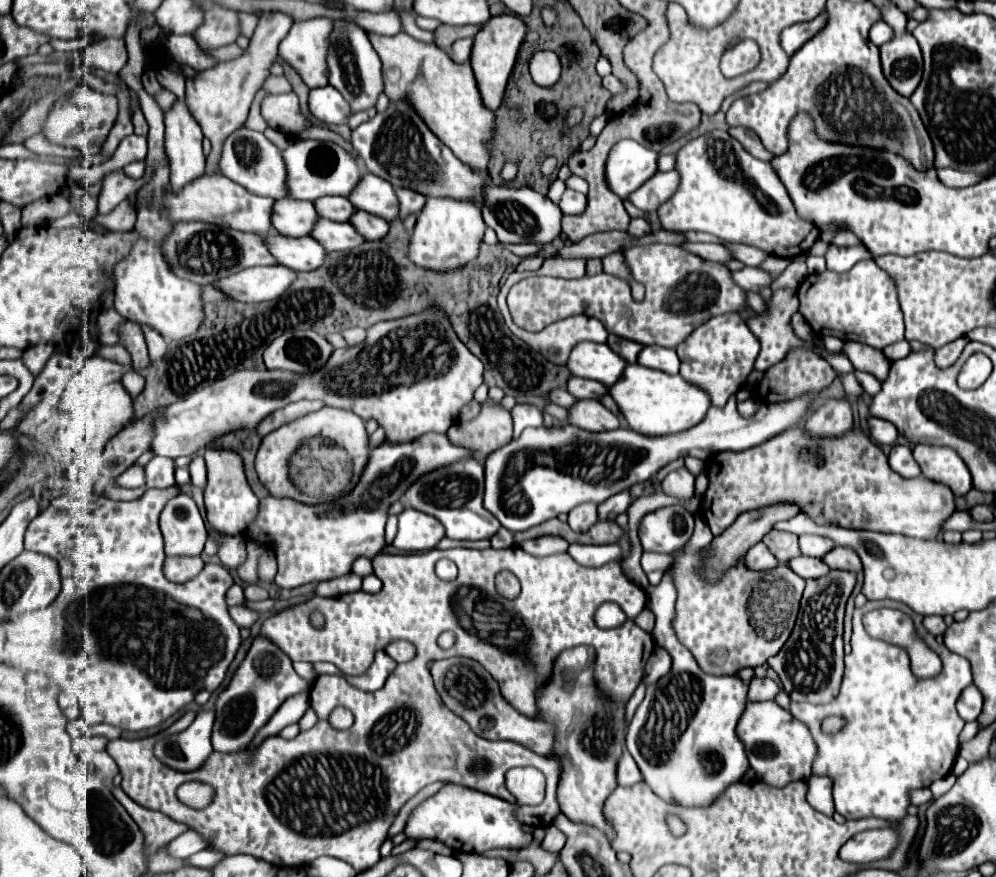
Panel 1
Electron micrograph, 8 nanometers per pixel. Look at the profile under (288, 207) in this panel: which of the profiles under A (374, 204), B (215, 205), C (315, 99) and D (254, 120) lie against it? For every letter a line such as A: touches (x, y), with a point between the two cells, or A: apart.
A: apart
B: touches (270, 216)
C: apart
D: apart

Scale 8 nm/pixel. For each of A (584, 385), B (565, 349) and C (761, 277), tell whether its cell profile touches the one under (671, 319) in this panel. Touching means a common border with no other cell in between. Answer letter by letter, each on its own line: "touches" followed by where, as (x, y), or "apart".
A: apart
B: touches (551, 323)
C: touches (736, 283)

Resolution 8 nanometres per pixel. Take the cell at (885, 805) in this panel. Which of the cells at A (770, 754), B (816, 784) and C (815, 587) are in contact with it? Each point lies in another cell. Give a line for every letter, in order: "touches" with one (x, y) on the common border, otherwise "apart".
A: touches (810, 735)
B: touches (832, 788)
C: touches (834, 698)

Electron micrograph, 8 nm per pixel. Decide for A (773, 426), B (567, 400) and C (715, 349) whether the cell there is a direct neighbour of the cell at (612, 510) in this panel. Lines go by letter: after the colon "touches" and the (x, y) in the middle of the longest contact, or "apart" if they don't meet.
A: touches (613, 495)
B: apart
C: apart

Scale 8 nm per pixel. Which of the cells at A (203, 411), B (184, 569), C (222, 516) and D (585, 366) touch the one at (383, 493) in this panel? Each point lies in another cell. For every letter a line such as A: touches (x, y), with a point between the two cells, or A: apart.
A: touches (415, 439)
B: apart
C: touches (253, 519)
D: apart

